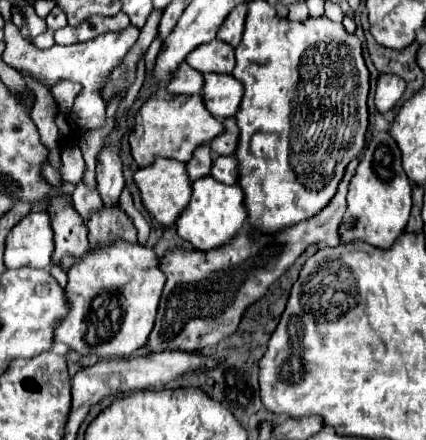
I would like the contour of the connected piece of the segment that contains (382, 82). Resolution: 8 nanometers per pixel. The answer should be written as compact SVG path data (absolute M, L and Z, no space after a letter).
M381 74L377 82L377 92L375 92L375 106L381 114L389 112L395 108L395 104L401 100L405 92L405 80L393 74Z

